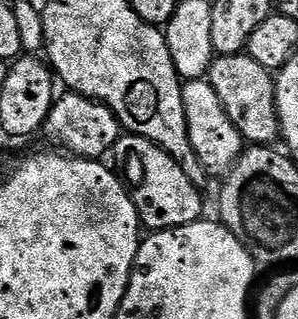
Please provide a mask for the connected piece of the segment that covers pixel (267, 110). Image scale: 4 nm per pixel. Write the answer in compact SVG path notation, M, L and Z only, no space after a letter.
M245 53L240 55L219 55L210 65L208 81L224 105L224 113L236 125L243 140L250 145L274 145L279 142L278 106L274 96L275 76L264 65L252 61Z

